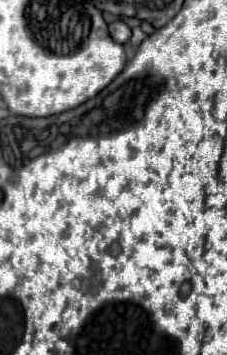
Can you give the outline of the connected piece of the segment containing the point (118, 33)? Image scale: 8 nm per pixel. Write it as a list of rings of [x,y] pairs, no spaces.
[[[114,21],[114,23],[110,23],[110,35],[114,41],[124,45],[130,39],[130,27],[122,21]]]

